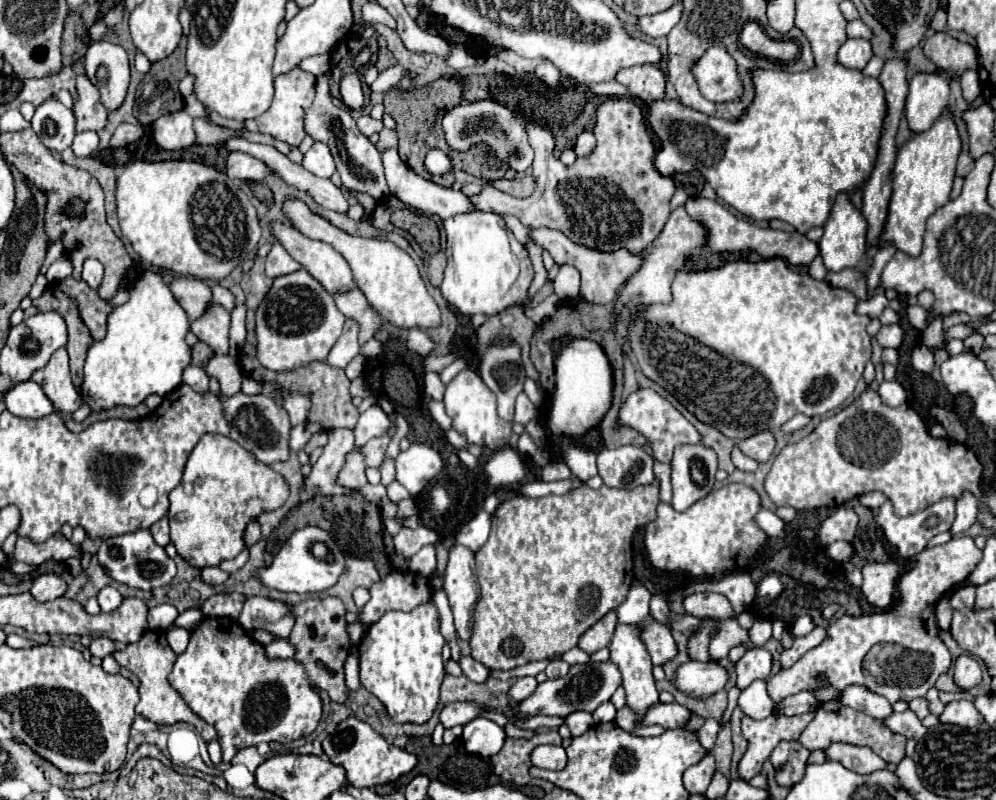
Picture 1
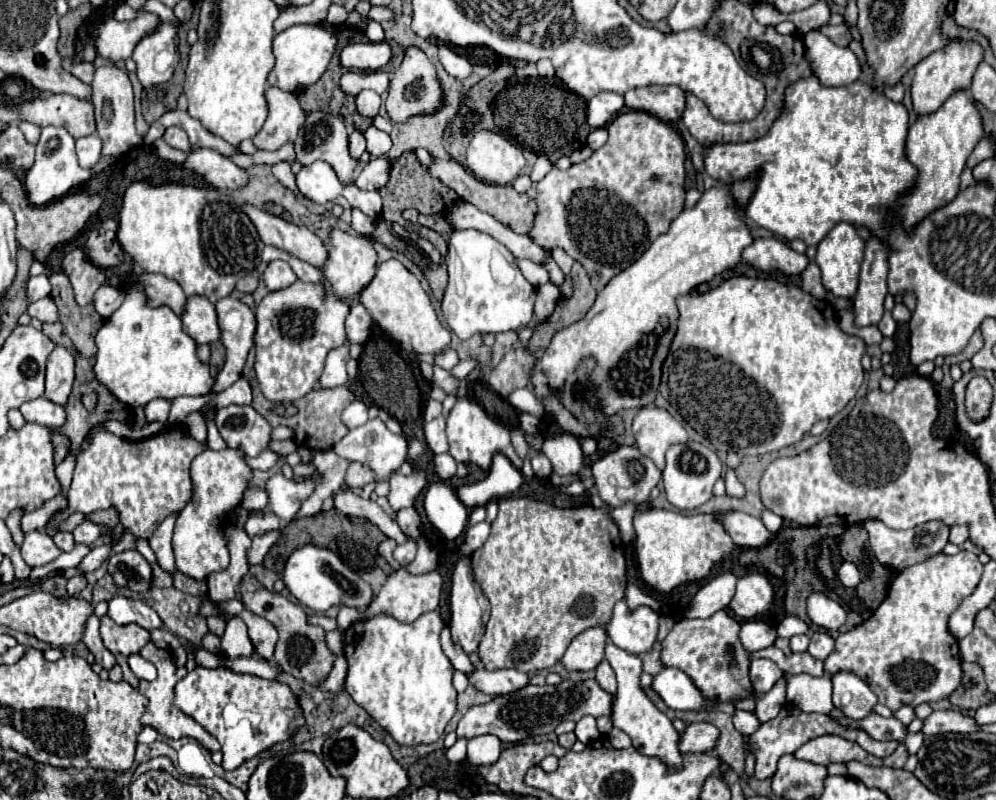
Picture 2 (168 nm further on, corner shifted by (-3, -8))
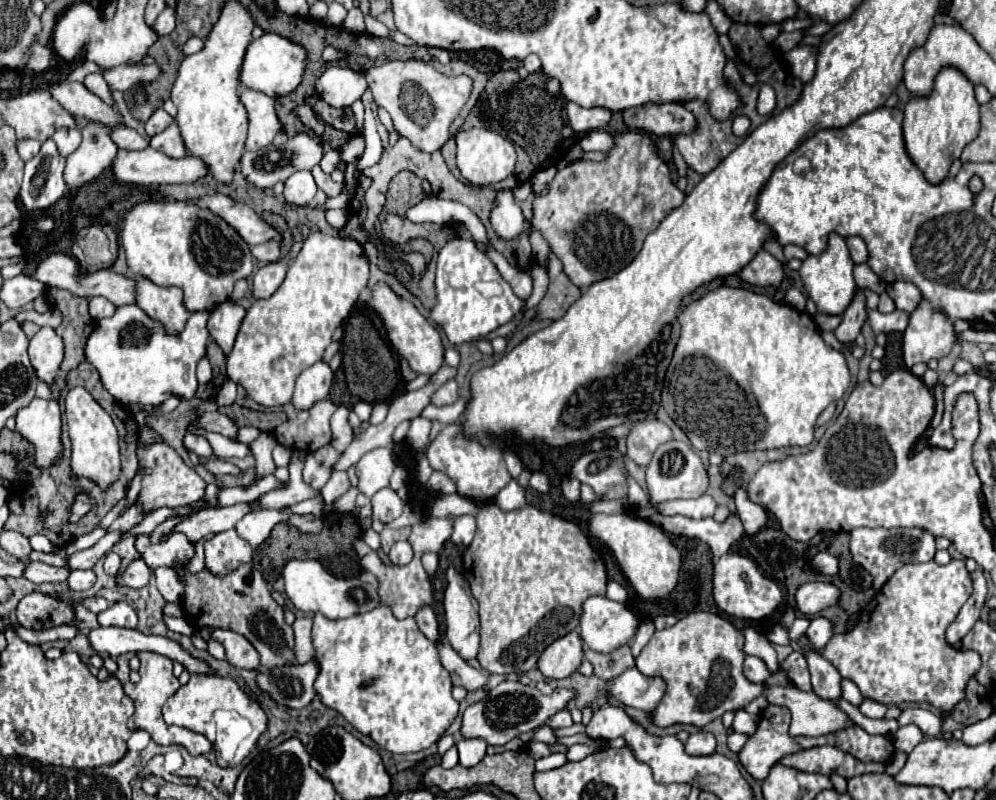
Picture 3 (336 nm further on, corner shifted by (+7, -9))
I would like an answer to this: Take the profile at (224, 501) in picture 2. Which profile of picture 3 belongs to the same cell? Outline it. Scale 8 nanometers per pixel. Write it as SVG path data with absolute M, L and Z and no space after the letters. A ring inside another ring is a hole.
M181 534L169 536L169 540L163 544L149 544L137 540L135 548L149 568L157 568L157 566L173 568L175 562L189 562L195 550L195 546L189 544Z

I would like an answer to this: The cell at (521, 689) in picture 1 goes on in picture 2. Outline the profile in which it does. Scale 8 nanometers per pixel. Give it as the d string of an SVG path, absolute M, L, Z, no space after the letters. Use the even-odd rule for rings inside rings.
M477 669L473 675L469 675L469 681L487 695L507 695L527 687L529 675L515 669L499 669L499 671Z

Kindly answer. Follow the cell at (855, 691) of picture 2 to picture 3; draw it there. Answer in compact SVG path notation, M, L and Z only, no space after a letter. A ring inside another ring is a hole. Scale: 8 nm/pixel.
M801 636L797 640L811 672L811 682L813 682L813 692L825 700L835 700L841 698L841 674L829 660L825 660L817 650L809 646L807 636Z

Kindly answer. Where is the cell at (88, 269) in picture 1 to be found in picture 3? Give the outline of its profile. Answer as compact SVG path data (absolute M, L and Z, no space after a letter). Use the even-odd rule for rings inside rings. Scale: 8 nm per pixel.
M101 296L89 300L89 314L95 316L95 320L101 320L101 318L107 318L107 316L113 316L117 310L117 306Z

